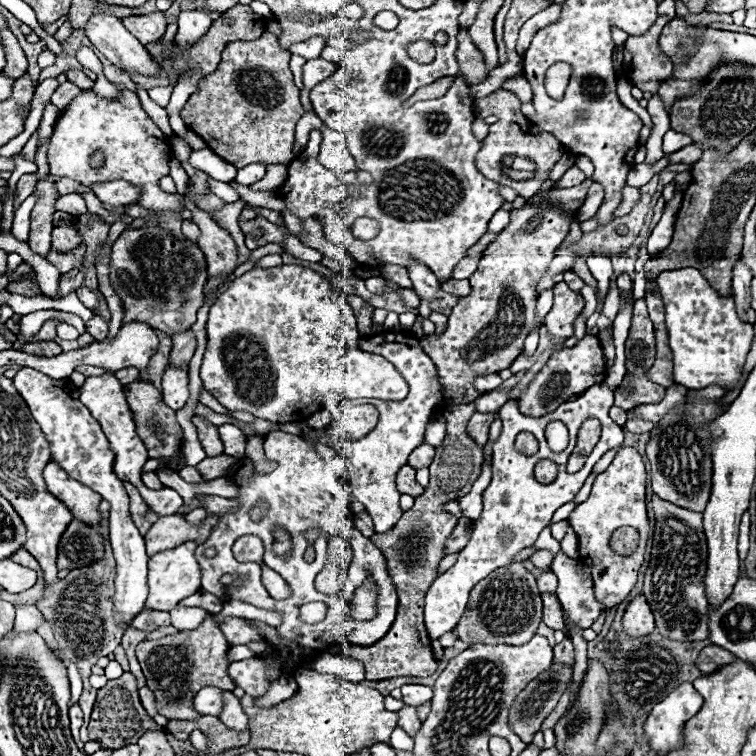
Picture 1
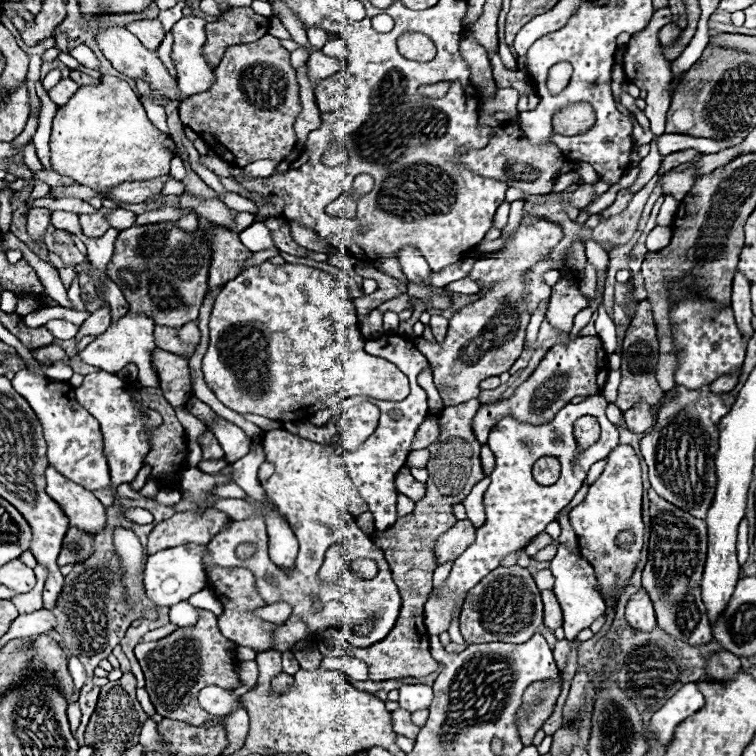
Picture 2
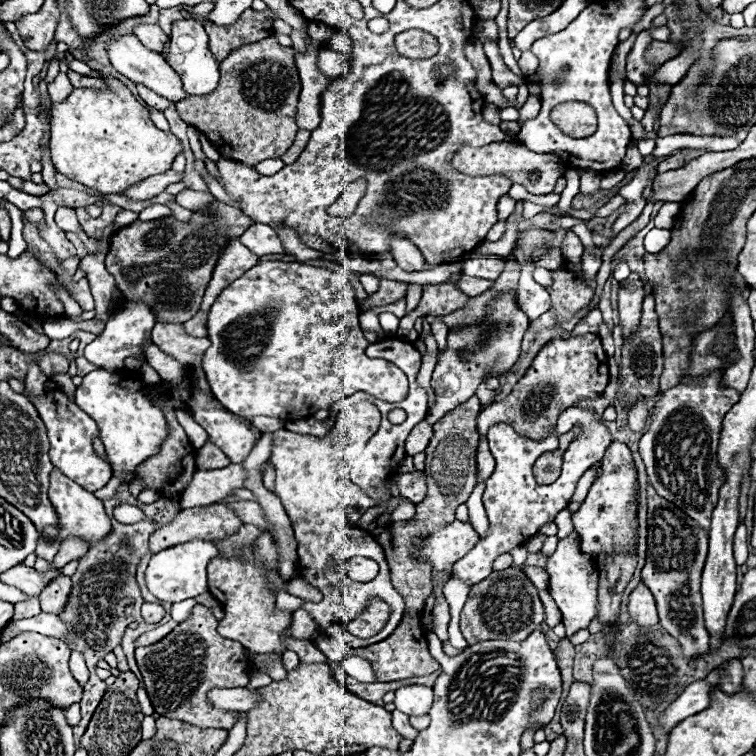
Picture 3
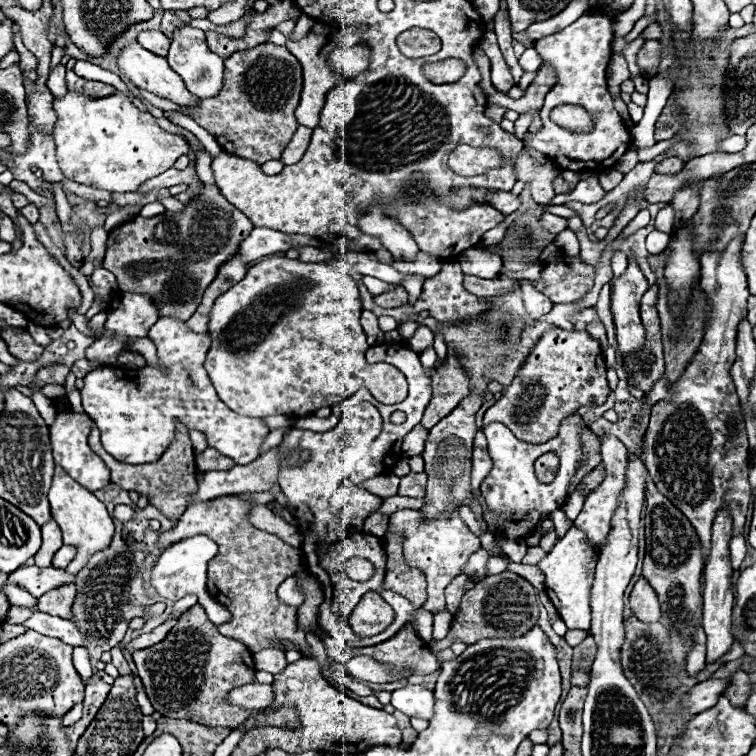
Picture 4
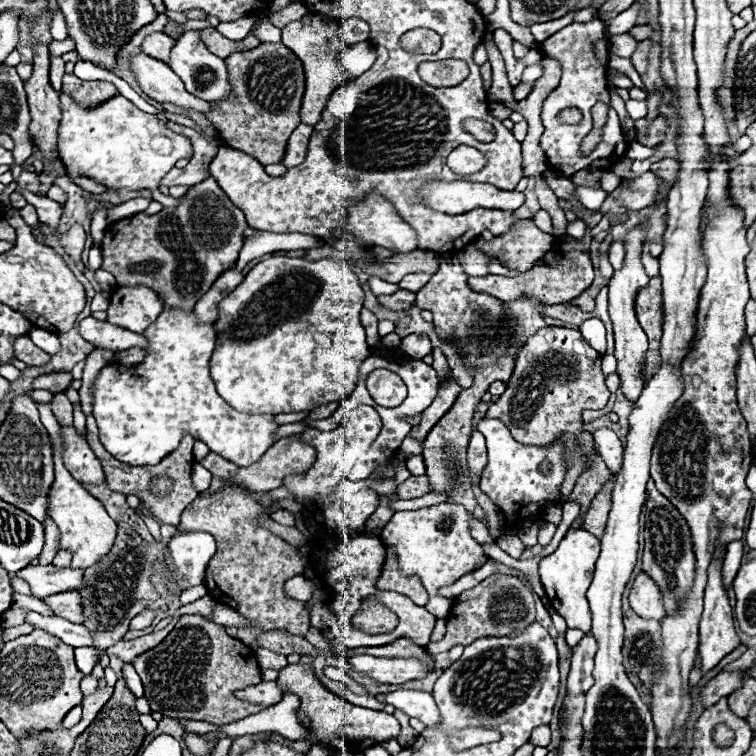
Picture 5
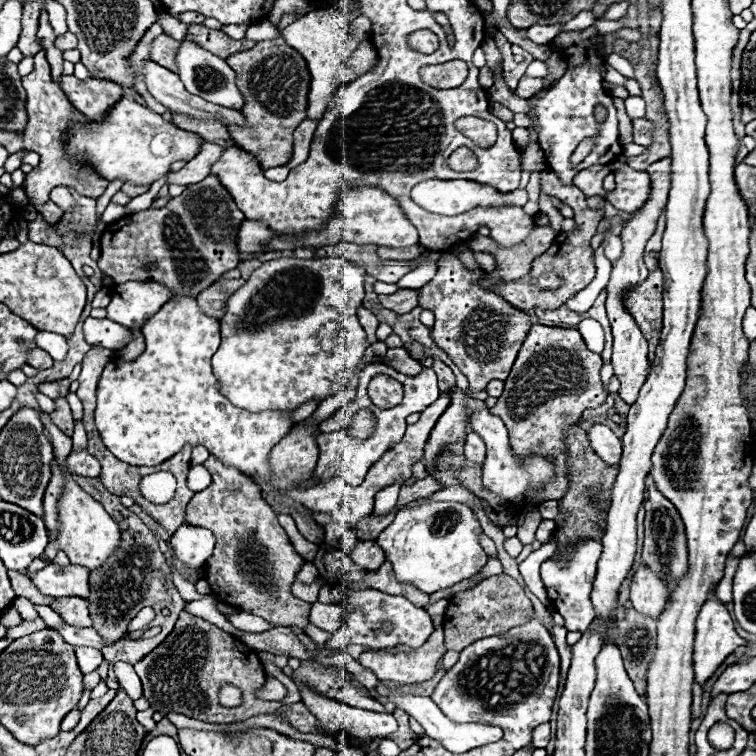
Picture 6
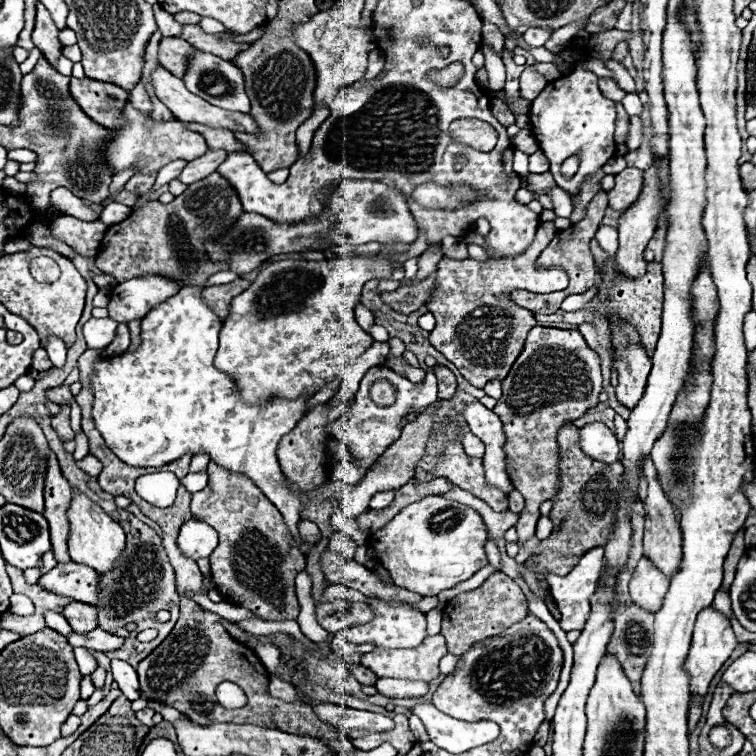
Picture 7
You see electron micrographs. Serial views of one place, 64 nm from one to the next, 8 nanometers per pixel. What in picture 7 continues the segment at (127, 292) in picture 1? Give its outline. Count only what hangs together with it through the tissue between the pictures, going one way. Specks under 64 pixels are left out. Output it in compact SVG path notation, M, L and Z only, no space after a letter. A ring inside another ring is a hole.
M214 172L194 184L170 204L160 204L150 200L142 206L132 208L132 214L108 228L100 252L96 256L96 268L104 274L114 276L118 282L126 282L144 274L164 274L176 276L184 286L202 286L212 274L226 270L226 264L212 262L204 252L204 240L220 234L220 230L232 224L232 220L242 214L242 204L230 182L222 174Z

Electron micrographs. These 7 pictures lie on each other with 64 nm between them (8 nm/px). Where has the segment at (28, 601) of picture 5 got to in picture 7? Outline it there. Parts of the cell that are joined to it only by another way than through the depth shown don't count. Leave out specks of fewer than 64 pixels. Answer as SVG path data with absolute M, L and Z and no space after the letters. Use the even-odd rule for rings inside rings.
M48 612L46 616L46 626L50 626L52 630L58 630L62 636L66 636L66 634L70 634L70 624L66 622L66 618L62 616L62 614L56 614L56 612Z

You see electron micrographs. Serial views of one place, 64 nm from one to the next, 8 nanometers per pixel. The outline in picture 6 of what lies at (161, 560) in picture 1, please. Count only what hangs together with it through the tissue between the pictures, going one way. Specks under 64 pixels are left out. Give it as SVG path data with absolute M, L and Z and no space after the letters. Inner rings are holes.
M180 526L170 538L170 544L182 562L186 562L192 570L198 570L198 566L212 556L216 536L212 530L204 530L200 526ZM246 612L225 615L225 617L236 629L244 632L252 632L252 634L262 634L262 632L274 628L270 622L266 622L266 620L262 620L262 618L258 618L258 616Z

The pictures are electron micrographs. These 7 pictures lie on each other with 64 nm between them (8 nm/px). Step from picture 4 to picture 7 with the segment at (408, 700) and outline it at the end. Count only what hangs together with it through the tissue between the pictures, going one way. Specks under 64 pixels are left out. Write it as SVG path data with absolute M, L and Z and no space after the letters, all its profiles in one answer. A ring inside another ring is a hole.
M420 704L412 712L424 722L430 740L438 748L453 754L492 742L500 735L499 726L492 721L458 722L436 710L432 704Z

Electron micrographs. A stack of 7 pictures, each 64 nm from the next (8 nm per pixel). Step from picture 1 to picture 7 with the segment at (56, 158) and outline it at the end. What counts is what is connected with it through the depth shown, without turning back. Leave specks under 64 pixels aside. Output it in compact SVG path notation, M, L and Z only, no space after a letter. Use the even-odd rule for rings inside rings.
M124 112L126 126L114 132L114 140L106 146L106 162L114 172L120 172L124 168L134 168L138 172L152 172L160 170L164 164L172 160L194 160L206 154L208 146L200 132L188 130L184 122L170 120L170 122L156 122L152 118L144 118L140 112Z

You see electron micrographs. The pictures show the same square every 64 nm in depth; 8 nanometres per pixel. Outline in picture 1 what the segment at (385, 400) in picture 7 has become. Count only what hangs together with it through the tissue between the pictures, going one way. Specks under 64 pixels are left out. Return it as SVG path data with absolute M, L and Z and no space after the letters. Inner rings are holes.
M302 266L252 268L234 278L218 296L208 316L208 346L202 358L200 376L204 388L228 410L252 412L270 422L306 422L314 412L336 407L340 400L378 398L404 400L406 380L386 358L360 350L356 316L346 302L342 288L332 286L322 274Z

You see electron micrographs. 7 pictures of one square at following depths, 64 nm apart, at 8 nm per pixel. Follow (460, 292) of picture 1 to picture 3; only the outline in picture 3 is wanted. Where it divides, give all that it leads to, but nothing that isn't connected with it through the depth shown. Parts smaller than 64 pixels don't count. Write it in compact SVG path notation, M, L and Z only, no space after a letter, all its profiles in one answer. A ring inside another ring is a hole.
M462 274L460 282L458 282L458 288L468 294L468 296L480 296L484 294L486 290L490 290L494 286L492 280L482 280L482 278L472 278L472 276L466 276Z

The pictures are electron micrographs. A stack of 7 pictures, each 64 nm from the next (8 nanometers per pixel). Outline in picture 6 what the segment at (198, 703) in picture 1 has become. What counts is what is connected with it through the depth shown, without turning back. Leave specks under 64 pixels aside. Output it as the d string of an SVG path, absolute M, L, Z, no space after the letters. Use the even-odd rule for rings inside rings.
M268 678L268 682L256 692L256 696L262 700L284 700L286 694L288 694L286 686L276 678ZM226 686L220 693L220 699L225 707L236 707L242 703L242 692L233 686Z

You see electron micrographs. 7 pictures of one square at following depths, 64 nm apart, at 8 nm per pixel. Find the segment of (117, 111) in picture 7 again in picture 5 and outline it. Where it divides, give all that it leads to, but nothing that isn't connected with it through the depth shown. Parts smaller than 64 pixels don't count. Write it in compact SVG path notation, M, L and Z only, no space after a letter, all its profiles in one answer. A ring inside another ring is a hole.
M64 74L62 92L70 94L70 98L74 98L74 102L80 102L80 106L98 106L98 102L106 102L118 94L116 86L110 82L84 82L74 74Z

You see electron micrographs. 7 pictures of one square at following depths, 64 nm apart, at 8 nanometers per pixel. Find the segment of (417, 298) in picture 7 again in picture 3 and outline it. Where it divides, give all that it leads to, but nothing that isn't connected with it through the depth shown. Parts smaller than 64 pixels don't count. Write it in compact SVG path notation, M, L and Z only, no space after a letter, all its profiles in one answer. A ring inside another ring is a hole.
M379 278L380 290L370 294L366 304L362 306L362 310L372 308L372 306L388 306L388 304L394 304L398 300L402 300L406 296L406 284L404 282L388 282L386 279Z

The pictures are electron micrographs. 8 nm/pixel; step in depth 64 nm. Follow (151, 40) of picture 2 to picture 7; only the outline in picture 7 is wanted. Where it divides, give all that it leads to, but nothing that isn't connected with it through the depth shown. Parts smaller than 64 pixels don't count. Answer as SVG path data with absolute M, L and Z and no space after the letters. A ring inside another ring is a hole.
M162 38L160 50L158 50L158 60L174 76L182 78L182 74L186 72L186 58L190 58L190 54L194 54L194 50L196 48L190 46L182 38Z

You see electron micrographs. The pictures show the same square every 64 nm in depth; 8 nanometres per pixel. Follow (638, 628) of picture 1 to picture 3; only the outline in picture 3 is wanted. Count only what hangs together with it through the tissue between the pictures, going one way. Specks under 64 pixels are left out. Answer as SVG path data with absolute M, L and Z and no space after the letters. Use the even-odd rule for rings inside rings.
M640 582L634 588L634 592L630 594L628 610L630 610L632 622L636 622L640 626L654 626L654 624L658 624L656 602L654 602L654 596L650 594L650 590L648 590L648 586L644 582Z

